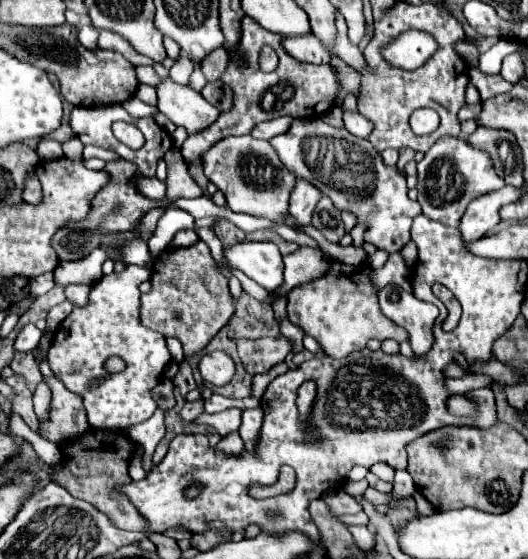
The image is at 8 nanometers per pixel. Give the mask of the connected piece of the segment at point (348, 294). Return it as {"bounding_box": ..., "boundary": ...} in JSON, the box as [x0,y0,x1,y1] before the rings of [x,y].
{"bounding_box":[288,262,408,358],"boundary":[[[332,262],[332,268],[326,276],[302,284],[288,294],[288,318],[308,332],[308,336],[316,338],[322,352],[330,358],[344,358],[354,350],[362,350],[370,338],[394,338],[396,342],[408,340],[404,328],[394,326],[394,322],[380,312],[376,290],[368,282],[368,272],[370,268],[364,266],[362,284],[354,284],[352,278],[344,274],[342,264]]]}

